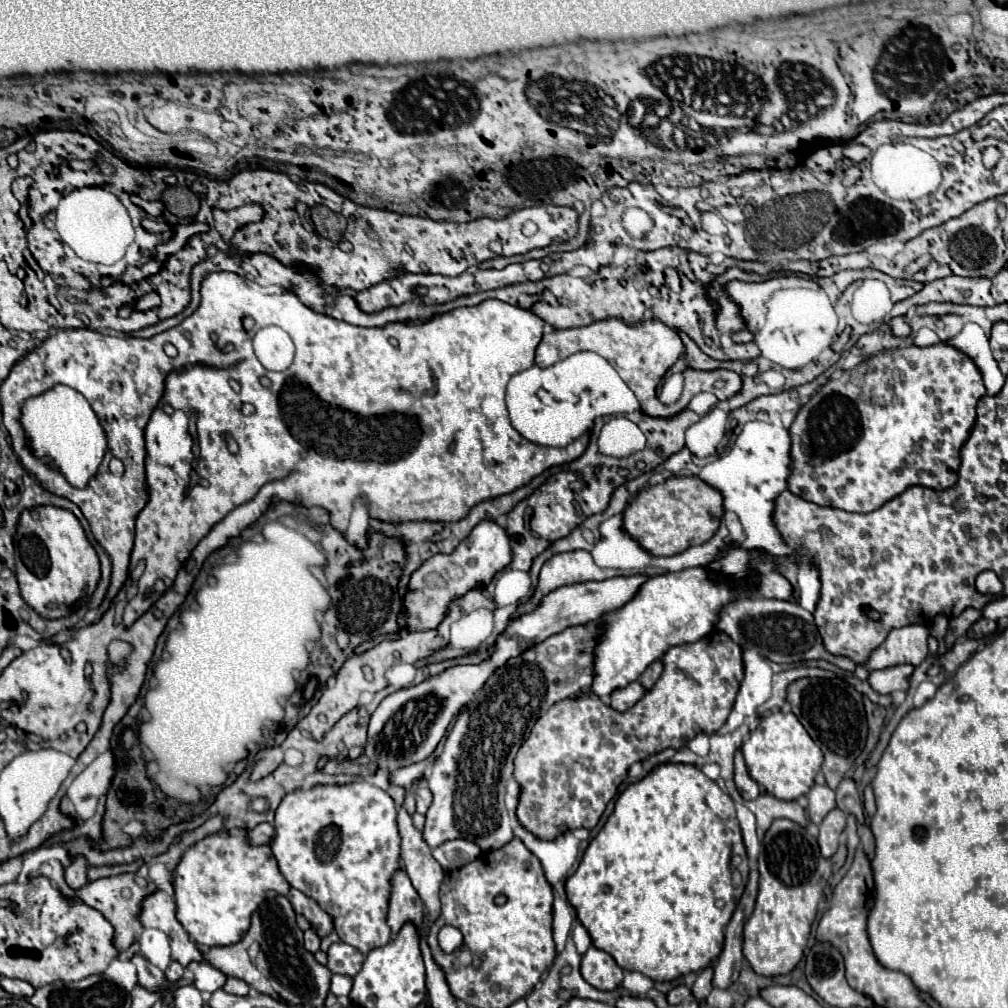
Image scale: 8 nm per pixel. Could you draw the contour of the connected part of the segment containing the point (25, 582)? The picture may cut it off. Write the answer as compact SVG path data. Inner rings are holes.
M34 506L34 508L24 510L16 524L14 548L16 548L16 578L20 584L22 598L40 616L44 616L44 618L68 616L72 604L82 596L82 590L86 590L88 596L96 590L96 584L100 580L98 554L92 548L92 544L88 542L82 524L70 510L64 510L58 506Z

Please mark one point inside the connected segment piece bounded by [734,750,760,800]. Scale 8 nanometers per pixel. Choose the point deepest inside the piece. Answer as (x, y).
(748, 788)

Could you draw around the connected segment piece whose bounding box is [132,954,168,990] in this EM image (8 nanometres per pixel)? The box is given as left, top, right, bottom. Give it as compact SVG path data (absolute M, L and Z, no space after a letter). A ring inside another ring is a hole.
M140 954L132 956L132 964L138 968L138 984L148 988L148 990L156 990L156 988L168 988L168 982L164 978L164 972L160 968L156 968L154 964L150 964L146 958L142 958Z

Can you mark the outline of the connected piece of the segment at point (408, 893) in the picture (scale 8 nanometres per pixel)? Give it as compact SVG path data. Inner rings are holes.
M398 868L392 874L390 886L392 886L392 890L390 890L390 900L388 900L386 924L390 926L390 932L394 938L406 920L412 920L418 926L422 924L422 908L424 906L422 906L418 892L410 884L410 878L406 876L406 872L402 868Z

